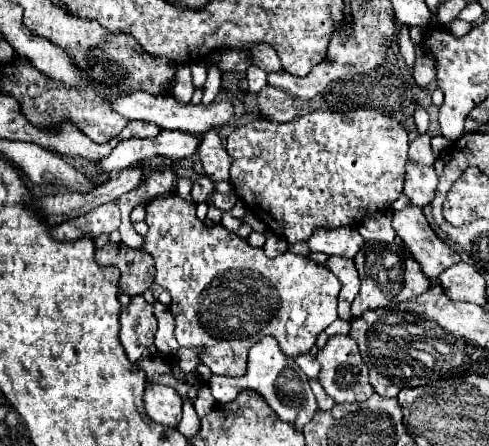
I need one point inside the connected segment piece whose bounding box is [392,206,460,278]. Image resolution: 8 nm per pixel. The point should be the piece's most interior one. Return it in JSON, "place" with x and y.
{"place":[434,256]}

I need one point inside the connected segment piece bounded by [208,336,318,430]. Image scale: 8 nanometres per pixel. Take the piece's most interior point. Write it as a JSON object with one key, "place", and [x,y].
{"place":[286,388]}

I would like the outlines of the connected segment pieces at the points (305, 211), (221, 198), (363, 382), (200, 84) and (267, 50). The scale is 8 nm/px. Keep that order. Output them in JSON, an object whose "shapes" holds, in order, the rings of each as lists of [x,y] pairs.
{"shapes":[[[[378,110],[314,111],[284,124],[262,118],[240,126],[226,138],[226,152],[232,158],[230,184],[244,208],[258,214],[276,236],[294,244],[308,240],[318,226],[360,226],[364,216],[388,210],[404,188],[408,134],[394,118]]],[[[214,192],[214,194],[210,194],[210,200],[208,200],[208,204],[212,204],[212,206],[218,206],[220,210],[224,210],[224,212],[228,212],[232,206],[234,206],[234,202],[236,202],[238,198],[234,196],[234,194],[220,194],[220,192]]],[[[330,336],[326,346],[316,354],[322,370],[318,374],[320,384],[324,386],[326,394],[334,398],[334,402],[362,402],[374,394],[372,384],[368,382],[368,368],[360,358],[358,346],[348,336]]],[[[194,64],[191,66],[192,80],[194,80],[194,88],[202,90],[206,84],[206,66],[204,64]]],[[[266,44],[254,46],[254,54],[256,54],[254,64],[260,66],[262,70],[266,70],[266,72],[276,72],[276,70],[280,70],[278,56],[276,56],[276,52],[274,52],[270,46],[266,46]]]]}

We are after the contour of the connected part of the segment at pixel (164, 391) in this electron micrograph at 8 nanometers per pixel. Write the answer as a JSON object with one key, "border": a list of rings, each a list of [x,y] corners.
{"border":[[[148,382],[144,392],[144,408],[146,414],[162,426],[178,426],[182,418],[182,398],[170,386]]]}

